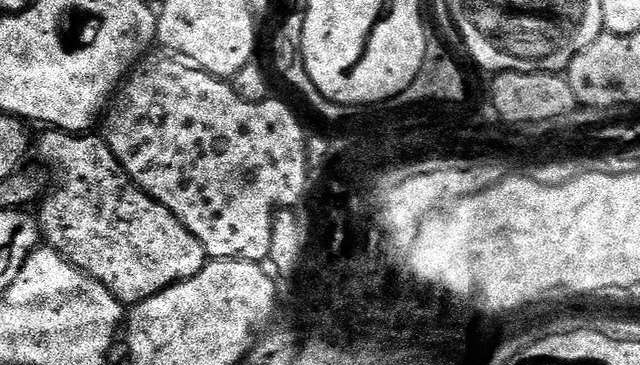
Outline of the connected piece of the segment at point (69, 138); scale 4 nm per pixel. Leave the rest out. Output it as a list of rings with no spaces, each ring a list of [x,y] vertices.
[[[44,130],[40,136],[40,141],[35,141],[34,152],[40,155],[40,160],[50,167],[56,168],[56,176],[60,179],[60,185],[56,189],[53,187],[51,191],[43,197],[42,203],[39,205],[38,223],[40,226],[40,235],[43,243],[47,247],[53,248],[57,254],[64,260],[69,260],[71,264],[78,270],[82,270],[90,278],[94,278],[98,282],[102,282],[102,286],[106,286],[106,290],[110,290],[110,294],[114,294],[114,298],[118,298],[121,304],[125,306],[135,306],[142,303],[146,298],[157,296],[162,290],[166,290],[170,286],[180,284],[183,280],[189,280],[199,274],[208,263],[210,257],[207,250],[202,246],[202,242],[198,242],[198,238],[194,238],[194,234],[190,234],[190,230],[186,230],[186,226],[182,226],[182,222],[178,222],[178,218],[174,218],[174,214],[170,214],[170,210],[166,210],[166,206],[162,206],[157,200],[153,200],[151,196],[147,196],[142,189],[136,187],[132,183],[125,172],[124,167],[118,162],[118,158],[114,158],[114,154],[108,149],[107,144],[103,143],[101,137],[96,134],[73,134],[70,132],[62,132],[59,130]]]

